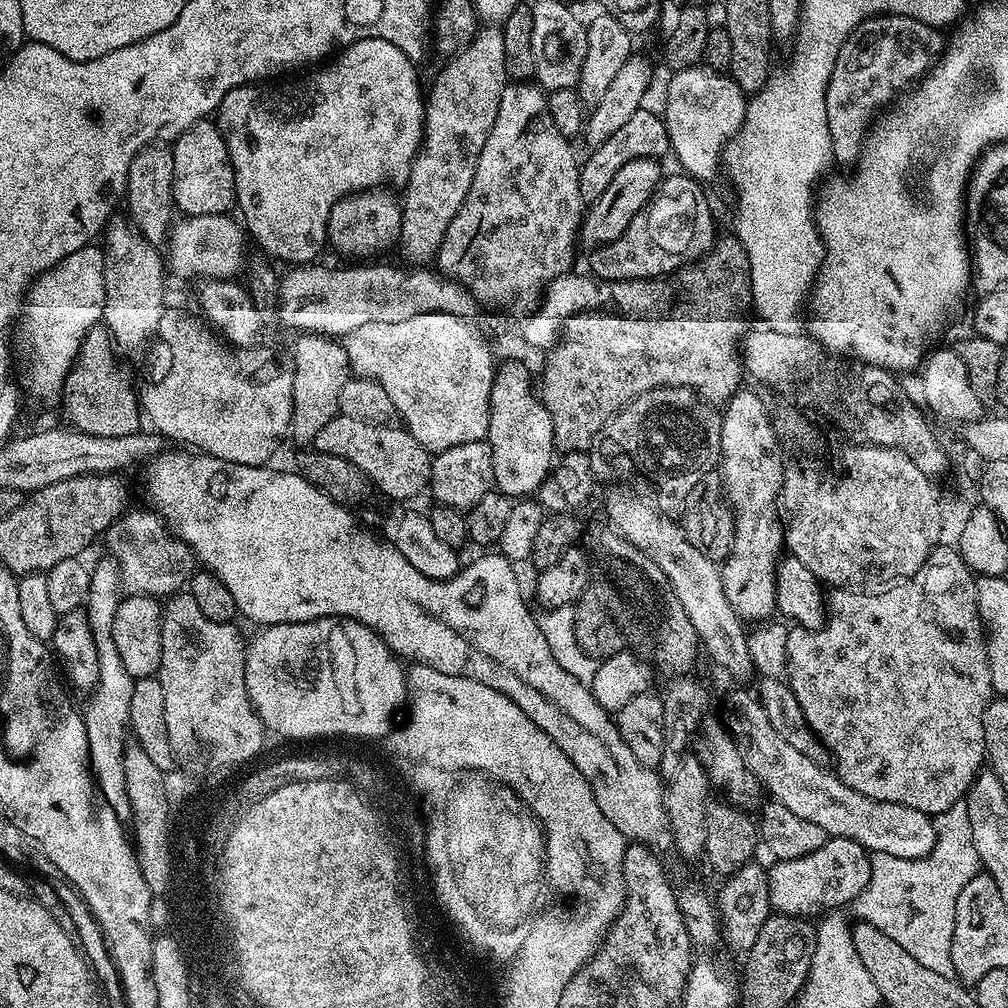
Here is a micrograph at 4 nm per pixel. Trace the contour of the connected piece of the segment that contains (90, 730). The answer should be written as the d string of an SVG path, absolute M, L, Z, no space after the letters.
M103 558L96 568L91 571L91 582L88 596L85 600L84 611L89 626L95 638L99 662L98 683L92 689L92 700L82 710L84 729L87 734L89 767L97 789L103 794L103 801L113 808L117 815L129 813L129 798L125 788L124 750L128 736L130 699L133 693L135 679L129 674L118 655L114 644L113 624L114 614L122 599L120 573L114 560Z

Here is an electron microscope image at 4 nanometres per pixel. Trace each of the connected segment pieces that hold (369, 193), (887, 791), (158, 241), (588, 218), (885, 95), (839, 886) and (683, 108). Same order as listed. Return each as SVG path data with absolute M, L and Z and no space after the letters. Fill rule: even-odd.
M387 187L366 188L362 192L352 192L333 206L330 210L330 218L328 219L328 239L327 243L332 244L344 256L374 256L376 258L379 252L384 252L388 247L395 245L400 239L400 210L401 201L398 199L397 193L389 190Z
M937 546L913 576L899 581L887 592L861 592L842 587L829 591L826 596L824 627L815 629L792 626L788 628L788 667L786 669L786 683L798 700L806 722L816 733L817 739L826 747L827 755L832 760L836 759L834 771L843 784L870 798L919 808L920 811L927 812L933 818L950 810L955 804L961 803L967 797L976 773L981 771L986 760L984 711L994 698L984 623L980 621L976 605L976 576L964 564L955 547L944 547Z
M157 142L148 145L131 159L130 170L127 171L124 206L127 206L127 217L136 231L155 246L161 245L166 239L174 215L172 202L174 162L172 149L169 145Z
M647 156L646 158L634 158L625 164L619 165L616 172L608 180L608 185L599 189L595 197L596 204L589 203L584 213L584 220L580 223L579 243L588 247L588 250L595 250L604 244L609 244L621 236L634 222L634 218L648 206L653 196L657 195L660 184L659 159ZM600 196L600 197L599 197Z
M889 12L866 18L848 35L842 50L838 50L826 88L826 120L830 126L832 159L837 165L855 165L860 159L864 137L878 113L927 76L940 59L945 43L941 29L918 22L918 18Z
M833 836L821 848L814 850L814 854L806 854L806 858L778 860L771 866L773 868L769 867L767 874L770 902L773 909L787 916L816 918L821 914L840 910L843 904L851 905L858 898L858 894L862 894L862 890L866 890L866 882L870 882L872 873L872 856L868 849L863 848L858 842L854 842L850 838Z
M707 66L686 68L675 73L672 85L668 88L668 97L664 100L662 119L668 131L668 146L671 155L692 175L700 180L712 180L716 171L721 171L724 148L729 140L739 133L744 115L748 109L745 92L736 85L727 71Z

